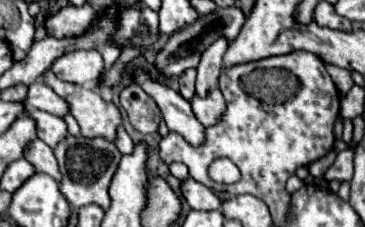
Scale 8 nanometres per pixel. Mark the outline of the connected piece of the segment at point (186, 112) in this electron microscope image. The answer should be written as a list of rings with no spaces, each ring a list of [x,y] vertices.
[[[136,72],[134,78],[144,88],[144,92],[156,100],[170,132],[184,136],[184,140],[188,140],[188,144],[192,146],[204,144],[204,126],[196,120],[190,104],[178,92],[174,92],[166,84],[152,80],[148,74],[142,72]]]

